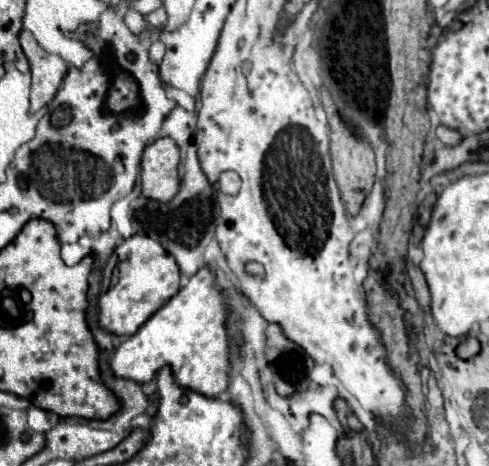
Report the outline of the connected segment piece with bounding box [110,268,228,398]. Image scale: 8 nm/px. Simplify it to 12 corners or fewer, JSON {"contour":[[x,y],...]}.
{"contour":[[202,268],[114,350],[118,378],[170,366],[180,388],[228,390],[224,294]]}

